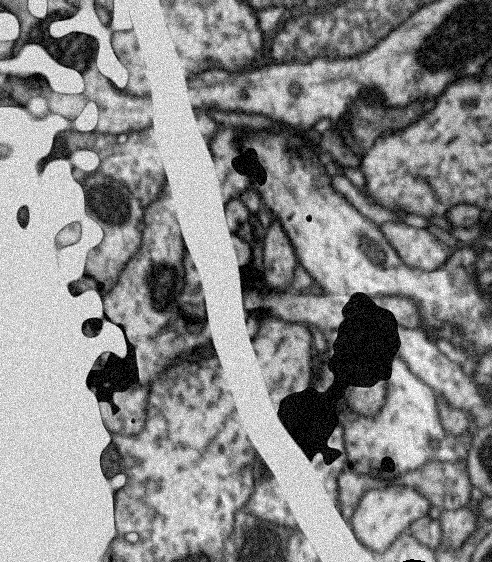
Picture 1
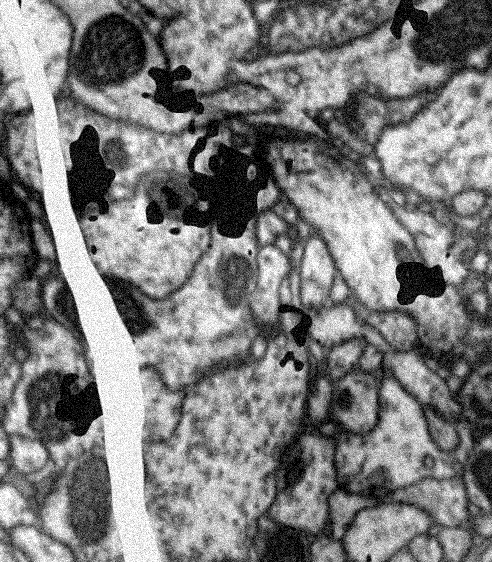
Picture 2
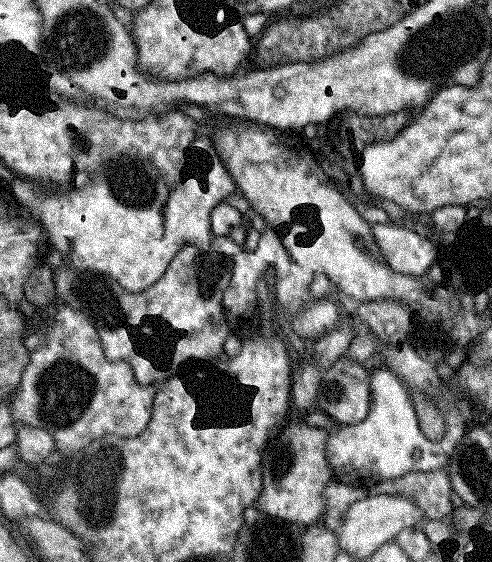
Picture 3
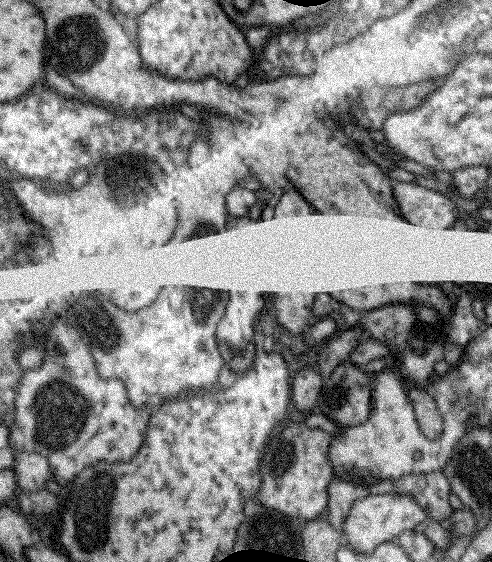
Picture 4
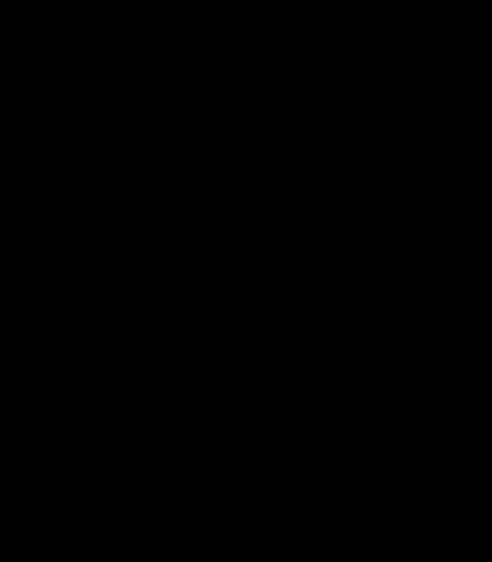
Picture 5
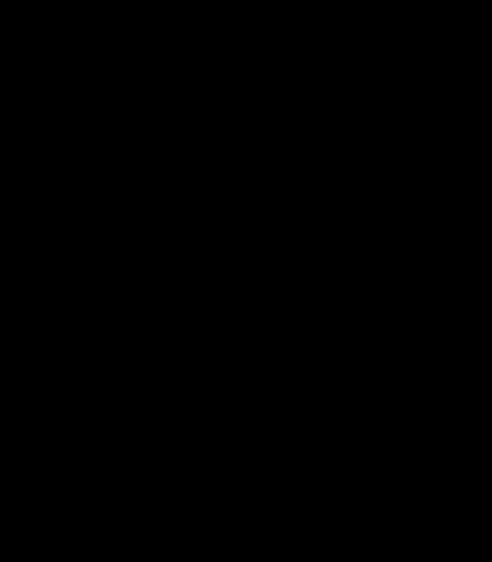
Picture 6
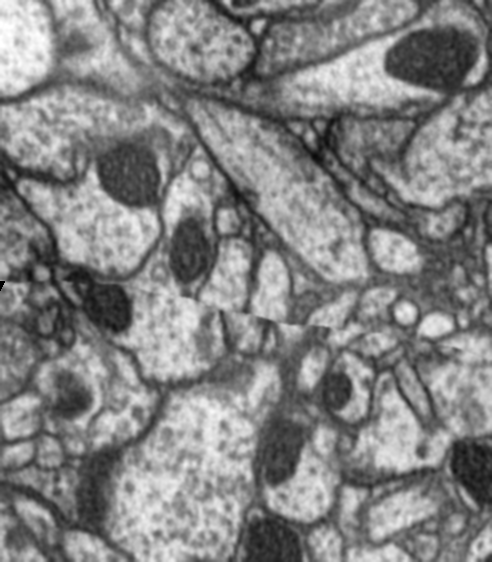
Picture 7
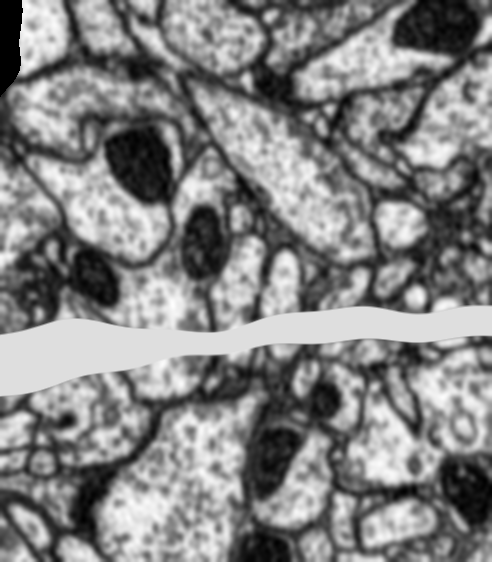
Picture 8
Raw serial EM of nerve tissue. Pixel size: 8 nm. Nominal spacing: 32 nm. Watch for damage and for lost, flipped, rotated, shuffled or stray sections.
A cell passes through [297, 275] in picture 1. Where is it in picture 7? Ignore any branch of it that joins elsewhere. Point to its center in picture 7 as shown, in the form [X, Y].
[301, 285]

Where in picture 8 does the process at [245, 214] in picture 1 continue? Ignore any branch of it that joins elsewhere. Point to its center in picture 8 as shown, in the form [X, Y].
[242, 220]

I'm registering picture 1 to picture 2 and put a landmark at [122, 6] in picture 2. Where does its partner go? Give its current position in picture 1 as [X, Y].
[70, 4]

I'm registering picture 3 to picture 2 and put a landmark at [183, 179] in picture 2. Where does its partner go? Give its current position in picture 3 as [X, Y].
[145, 168]

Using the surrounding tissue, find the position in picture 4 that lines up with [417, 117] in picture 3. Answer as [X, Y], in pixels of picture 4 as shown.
[439, 85]

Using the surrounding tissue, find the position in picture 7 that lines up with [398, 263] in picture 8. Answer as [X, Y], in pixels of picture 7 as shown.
[388, 285]

